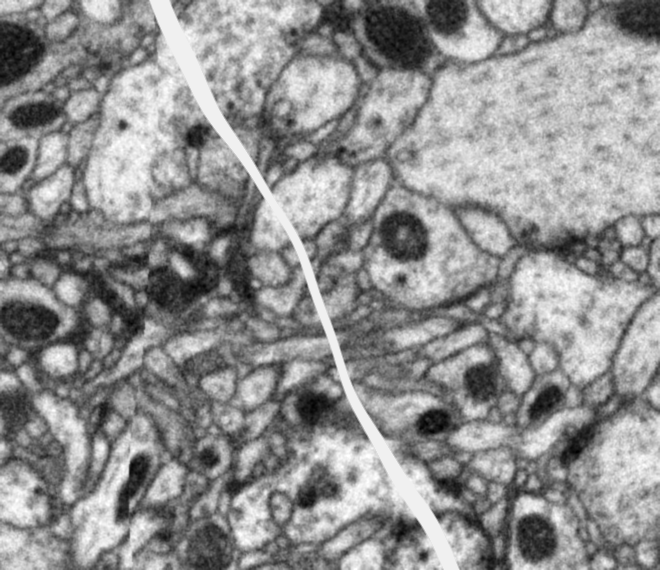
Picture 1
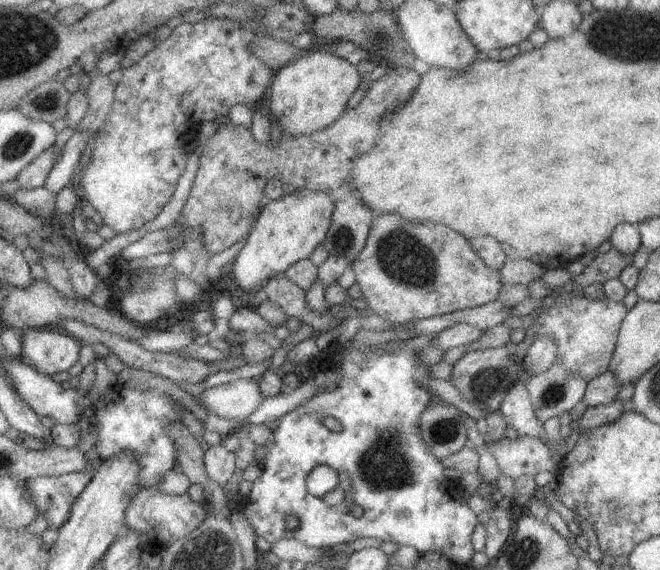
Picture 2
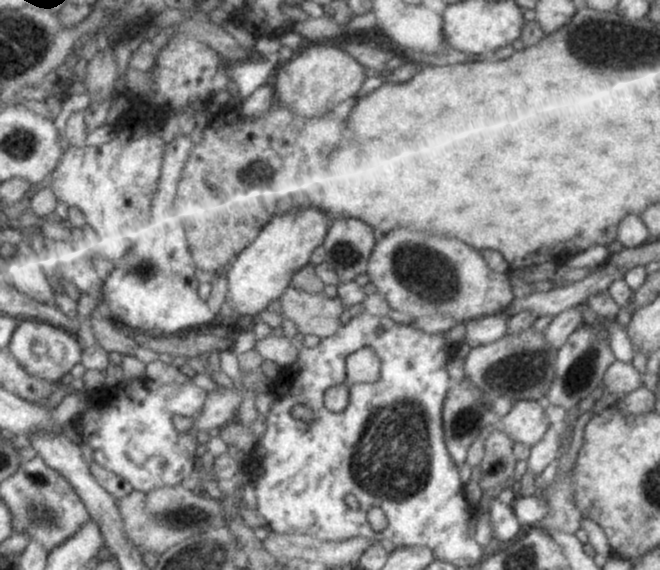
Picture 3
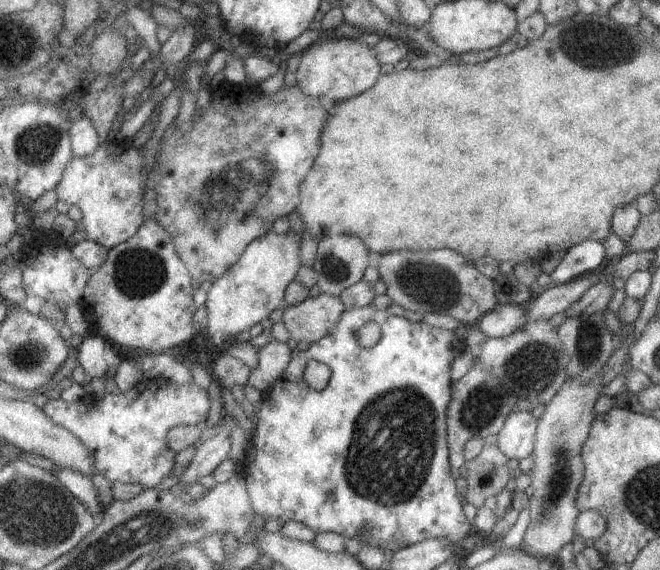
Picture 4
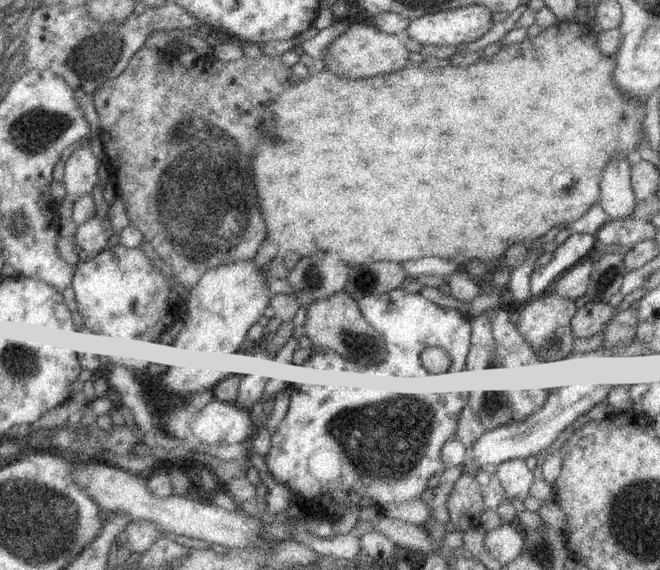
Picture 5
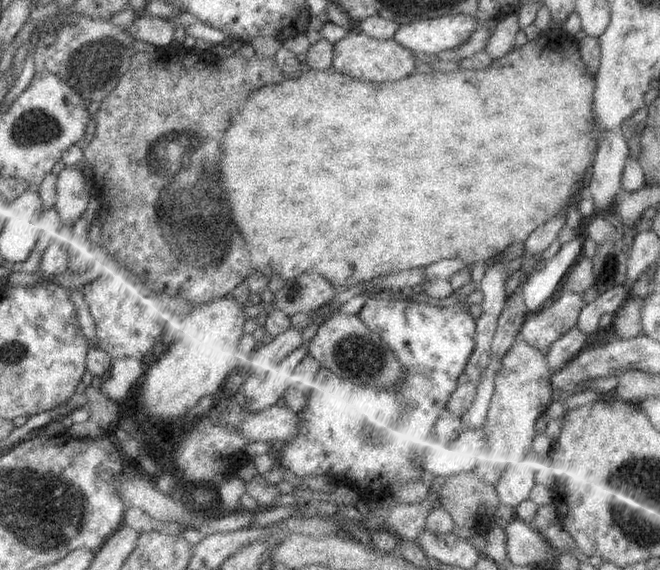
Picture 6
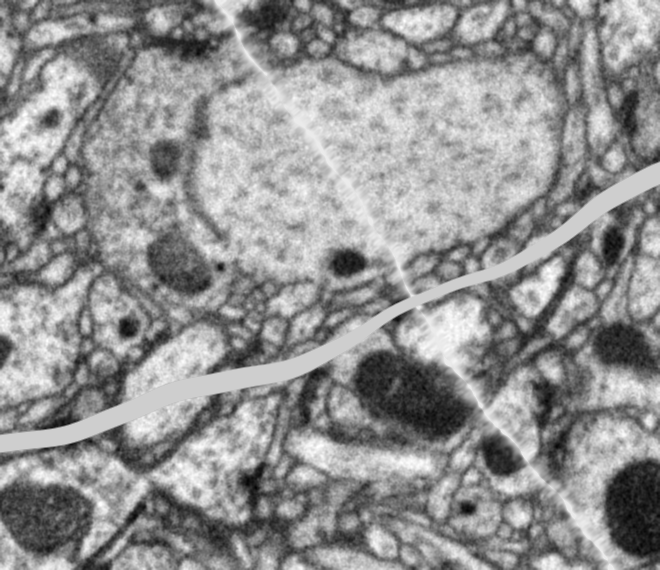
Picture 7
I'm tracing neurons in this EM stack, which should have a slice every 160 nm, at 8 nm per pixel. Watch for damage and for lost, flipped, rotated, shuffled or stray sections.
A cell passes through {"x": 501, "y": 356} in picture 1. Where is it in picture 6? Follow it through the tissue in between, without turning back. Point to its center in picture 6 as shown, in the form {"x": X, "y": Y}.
{"x": 514, "y": 485}

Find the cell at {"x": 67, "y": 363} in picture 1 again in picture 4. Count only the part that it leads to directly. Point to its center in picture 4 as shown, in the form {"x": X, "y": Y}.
{"x": 27, "y": 351}

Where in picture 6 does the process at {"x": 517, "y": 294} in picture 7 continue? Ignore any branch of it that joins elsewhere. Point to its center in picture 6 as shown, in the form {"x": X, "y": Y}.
{"x": 540, "y": 285}

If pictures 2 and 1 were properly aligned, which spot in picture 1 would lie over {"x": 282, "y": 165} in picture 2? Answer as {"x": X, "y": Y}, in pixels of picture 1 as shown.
{"x": 287, "y": 155}

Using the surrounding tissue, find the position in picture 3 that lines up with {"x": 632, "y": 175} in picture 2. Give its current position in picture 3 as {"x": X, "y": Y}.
{"x": 637, "y": 173}

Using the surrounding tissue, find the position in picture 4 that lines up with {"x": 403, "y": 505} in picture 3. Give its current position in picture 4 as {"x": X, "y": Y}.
{"x": 398, "y": 507}

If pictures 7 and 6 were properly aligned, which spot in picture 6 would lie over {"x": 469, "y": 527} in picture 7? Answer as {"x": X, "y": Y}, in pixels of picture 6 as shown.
{"x": 465, "y": 513}

